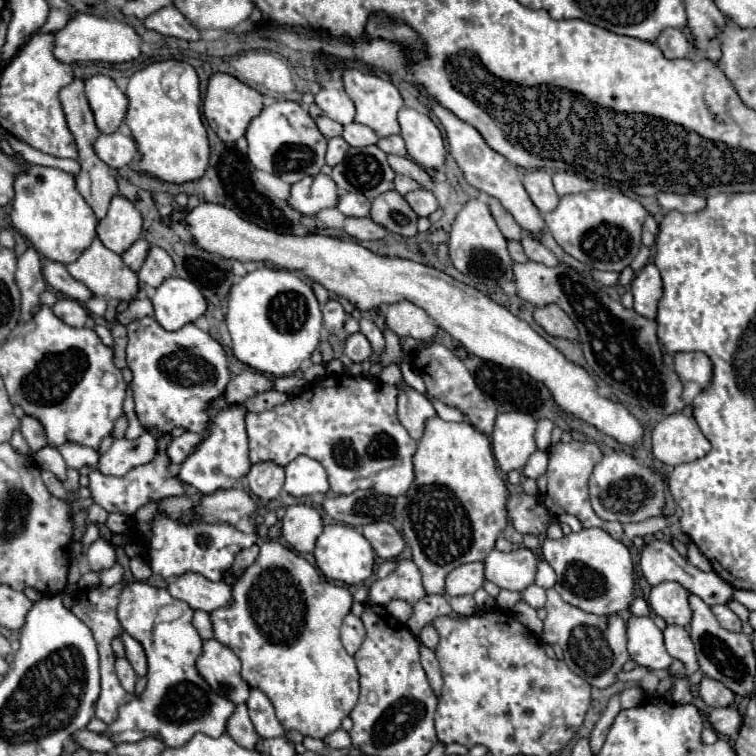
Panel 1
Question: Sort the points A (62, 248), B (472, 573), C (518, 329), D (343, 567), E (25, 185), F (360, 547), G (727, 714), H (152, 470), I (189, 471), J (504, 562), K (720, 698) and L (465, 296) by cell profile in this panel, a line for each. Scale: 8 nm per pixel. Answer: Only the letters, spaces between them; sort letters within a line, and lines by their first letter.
A E
B
C L
D F
G
H
I
J
K

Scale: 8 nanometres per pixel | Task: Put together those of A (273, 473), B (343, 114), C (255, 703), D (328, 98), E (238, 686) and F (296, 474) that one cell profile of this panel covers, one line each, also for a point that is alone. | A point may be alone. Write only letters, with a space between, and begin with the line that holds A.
A
B D
C
E
F

